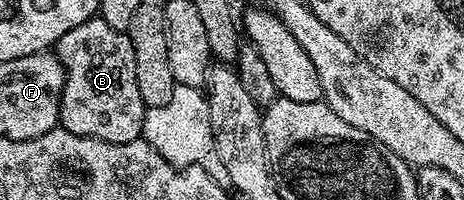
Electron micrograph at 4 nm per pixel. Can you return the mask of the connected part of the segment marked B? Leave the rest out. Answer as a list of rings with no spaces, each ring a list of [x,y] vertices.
[[[93,16],[59,38],[54,53],[64,69],[59,120],[63,129],[114,144],[126,144],[143,135],[146,107],[138,96],[134,48],[125,31],[110,28],[103,18]]]

